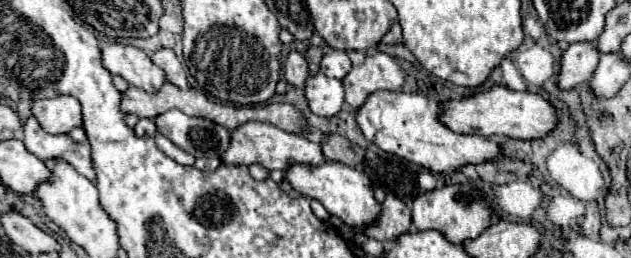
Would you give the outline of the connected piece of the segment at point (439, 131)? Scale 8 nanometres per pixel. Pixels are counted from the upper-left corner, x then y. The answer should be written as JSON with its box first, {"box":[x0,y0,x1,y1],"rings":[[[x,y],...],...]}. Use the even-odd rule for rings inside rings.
{"box":[356,91,500,173],"rings":[[[374,91],[362,107],[356,109],[356,121],[364,137],[376,143],[382,151],[394,153],[434,173],[452,173],[466,163],[482,163],[500,155],[500,145],[494,139],[480,135],[460,135],[440,123],[440,103],[418,93],[404,91]]]}

